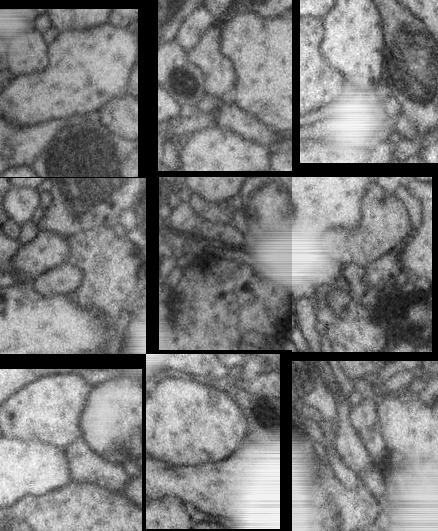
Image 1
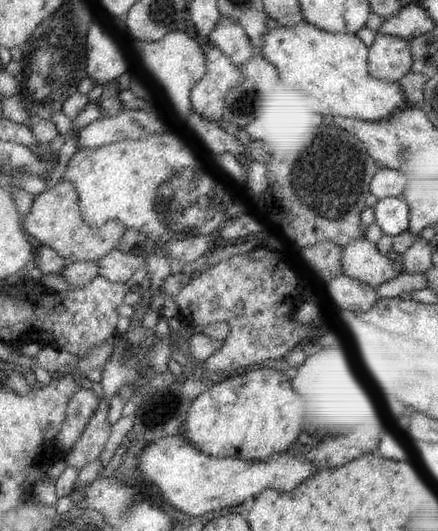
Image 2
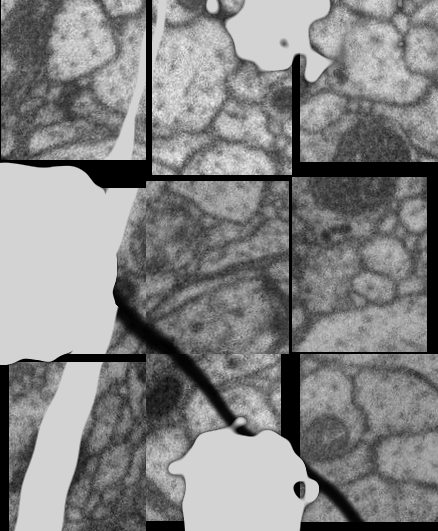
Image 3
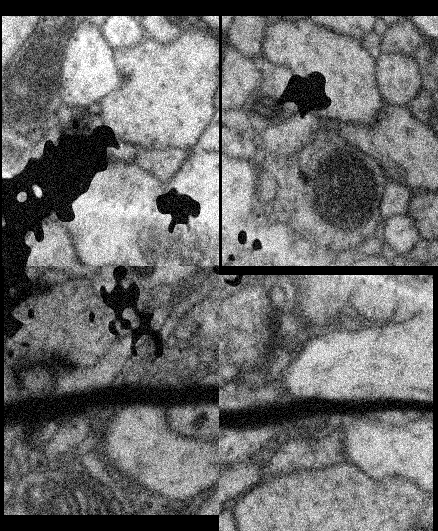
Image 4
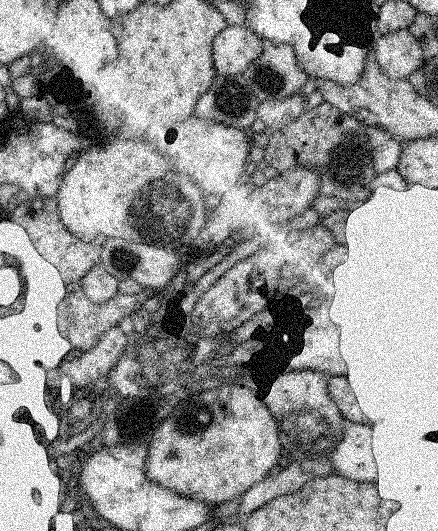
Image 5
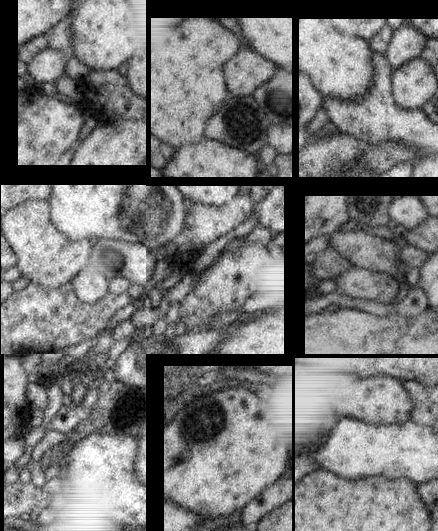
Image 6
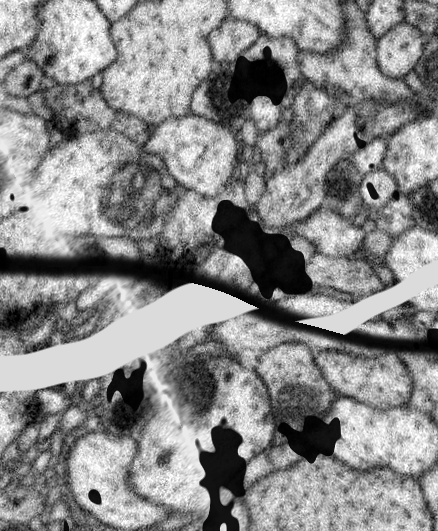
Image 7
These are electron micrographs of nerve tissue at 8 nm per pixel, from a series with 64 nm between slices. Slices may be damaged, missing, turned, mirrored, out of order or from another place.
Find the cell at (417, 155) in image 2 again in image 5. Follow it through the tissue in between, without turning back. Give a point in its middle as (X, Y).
(394, 107)

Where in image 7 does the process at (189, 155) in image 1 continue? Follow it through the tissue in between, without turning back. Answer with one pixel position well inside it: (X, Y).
(201, 156)

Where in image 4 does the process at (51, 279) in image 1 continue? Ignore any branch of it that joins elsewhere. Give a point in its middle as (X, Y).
(373, 306)

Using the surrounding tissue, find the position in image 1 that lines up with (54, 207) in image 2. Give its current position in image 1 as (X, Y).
(386, 210)

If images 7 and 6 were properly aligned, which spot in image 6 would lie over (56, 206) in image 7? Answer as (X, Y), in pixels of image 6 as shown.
(73, 207)

